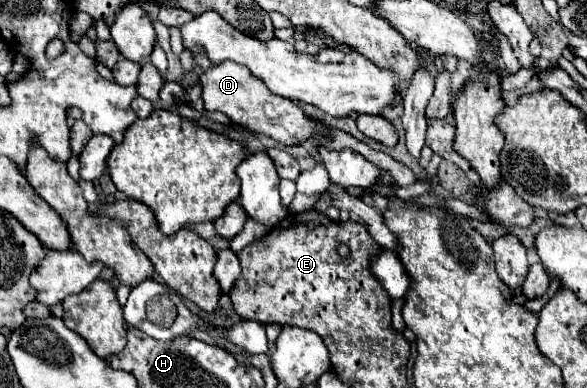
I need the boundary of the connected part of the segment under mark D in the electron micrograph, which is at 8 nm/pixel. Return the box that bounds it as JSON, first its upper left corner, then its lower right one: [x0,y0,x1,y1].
[198,63,322,145]

